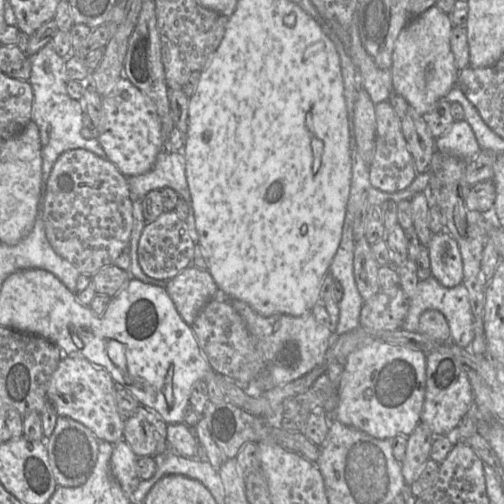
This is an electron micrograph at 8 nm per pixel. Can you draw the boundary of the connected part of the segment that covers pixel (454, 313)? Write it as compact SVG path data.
M434 277L422 280L418 283L416 294L410 298L410 307L408 314L403 321L400 329L405 331L418 331L419 330L419 318L421 314L426 310L438 310L441 312L449 325L450 338L462 347L470 347L474 337L474 317L471 310L469 301L469 294L467 288L463 285L457 285L452 288L448 288L440 284Z

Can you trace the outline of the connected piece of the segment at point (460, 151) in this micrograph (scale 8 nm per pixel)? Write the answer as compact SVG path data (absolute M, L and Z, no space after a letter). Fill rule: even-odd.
M460 120L454 121L450 128L436 139L436 150L469 162L482 149L468 122Z

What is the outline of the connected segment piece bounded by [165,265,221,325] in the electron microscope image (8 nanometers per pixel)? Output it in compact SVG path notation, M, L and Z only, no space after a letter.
M193 265L167 280L165 289L181 318L189 325L209 300L221 295L209 270Z

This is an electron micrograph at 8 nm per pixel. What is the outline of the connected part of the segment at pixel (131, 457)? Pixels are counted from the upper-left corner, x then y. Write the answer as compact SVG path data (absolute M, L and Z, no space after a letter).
M121 439L114 444L110 459L111 473L126 494L131 494L142 480L136 472L137 459L138 456L125 440Z

